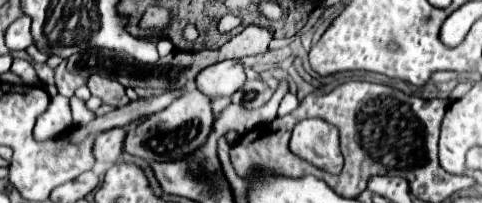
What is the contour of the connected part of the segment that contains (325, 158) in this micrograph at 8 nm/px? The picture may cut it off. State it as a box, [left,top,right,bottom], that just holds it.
[289,118,343,174]

